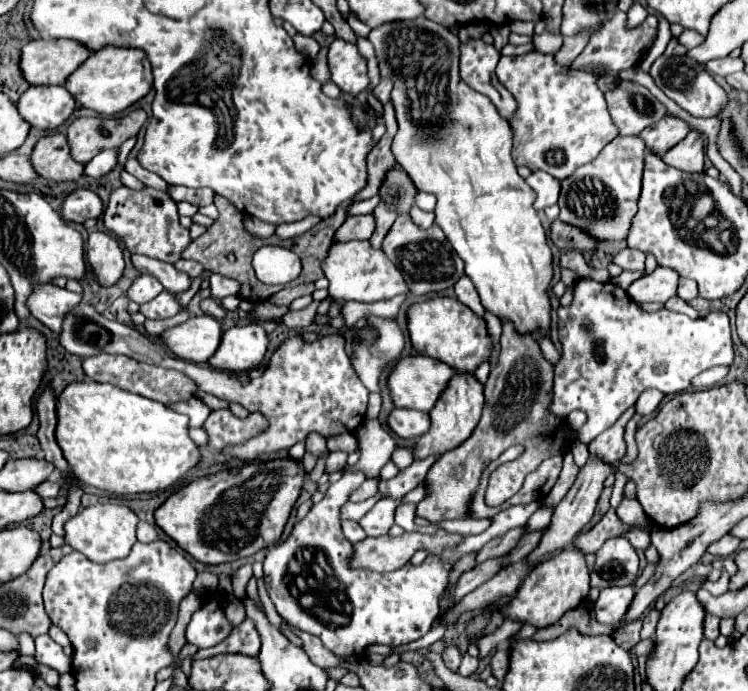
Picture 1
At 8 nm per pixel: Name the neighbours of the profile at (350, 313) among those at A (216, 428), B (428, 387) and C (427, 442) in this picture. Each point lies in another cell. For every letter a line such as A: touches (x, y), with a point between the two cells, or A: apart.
A: apart
B: apart
C: apart

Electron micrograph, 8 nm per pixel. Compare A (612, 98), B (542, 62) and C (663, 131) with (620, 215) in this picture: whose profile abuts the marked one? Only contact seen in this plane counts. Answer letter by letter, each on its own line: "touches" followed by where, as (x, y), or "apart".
A: touches (629, 134)
B: touches (591, 160)
C: touches (642, 141)

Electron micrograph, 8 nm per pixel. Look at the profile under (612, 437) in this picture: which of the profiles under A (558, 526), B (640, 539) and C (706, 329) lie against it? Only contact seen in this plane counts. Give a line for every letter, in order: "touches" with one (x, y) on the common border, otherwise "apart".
A: touches (603, 460)
B: apart
C: touches (611, 424)

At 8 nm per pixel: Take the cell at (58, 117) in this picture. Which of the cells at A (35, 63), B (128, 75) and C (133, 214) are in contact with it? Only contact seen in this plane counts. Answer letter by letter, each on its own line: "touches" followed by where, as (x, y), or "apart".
A: touches (46, 85)
B: touches (70, 94)
C: apart

